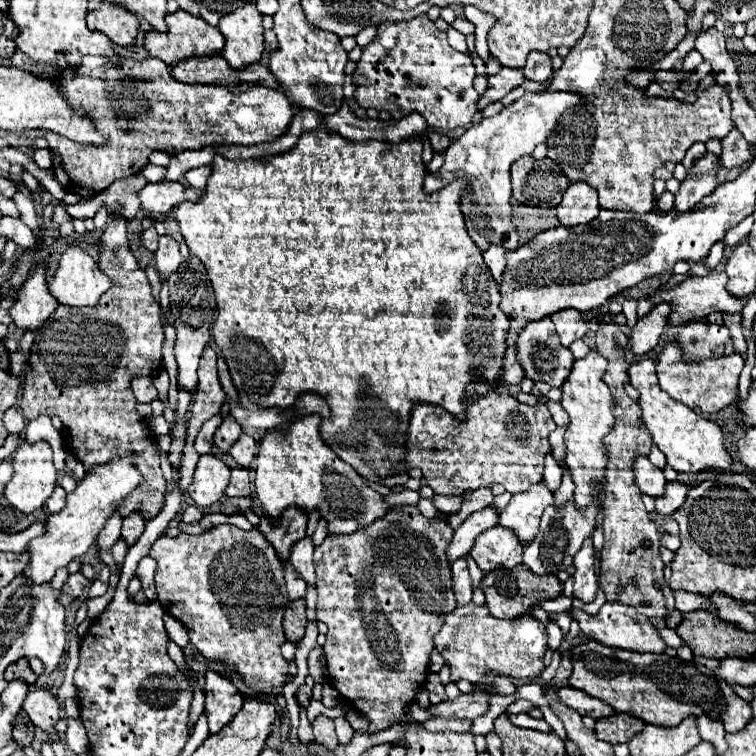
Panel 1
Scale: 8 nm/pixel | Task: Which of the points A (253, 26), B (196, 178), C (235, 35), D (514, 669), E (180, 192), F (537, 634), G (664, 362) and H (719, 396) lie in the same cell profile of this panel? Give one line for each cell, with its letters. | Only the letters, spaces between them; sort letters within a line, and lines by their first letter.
A C
B
D F
E
G H

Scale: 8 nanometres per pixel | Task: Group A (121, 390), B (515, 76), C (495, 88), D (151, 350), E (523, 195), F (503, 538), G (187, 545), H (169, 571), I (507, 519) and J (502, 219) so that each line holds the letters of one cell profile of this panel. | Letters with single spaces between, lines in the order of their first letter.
A D
B C
E
F
G H
I
J

